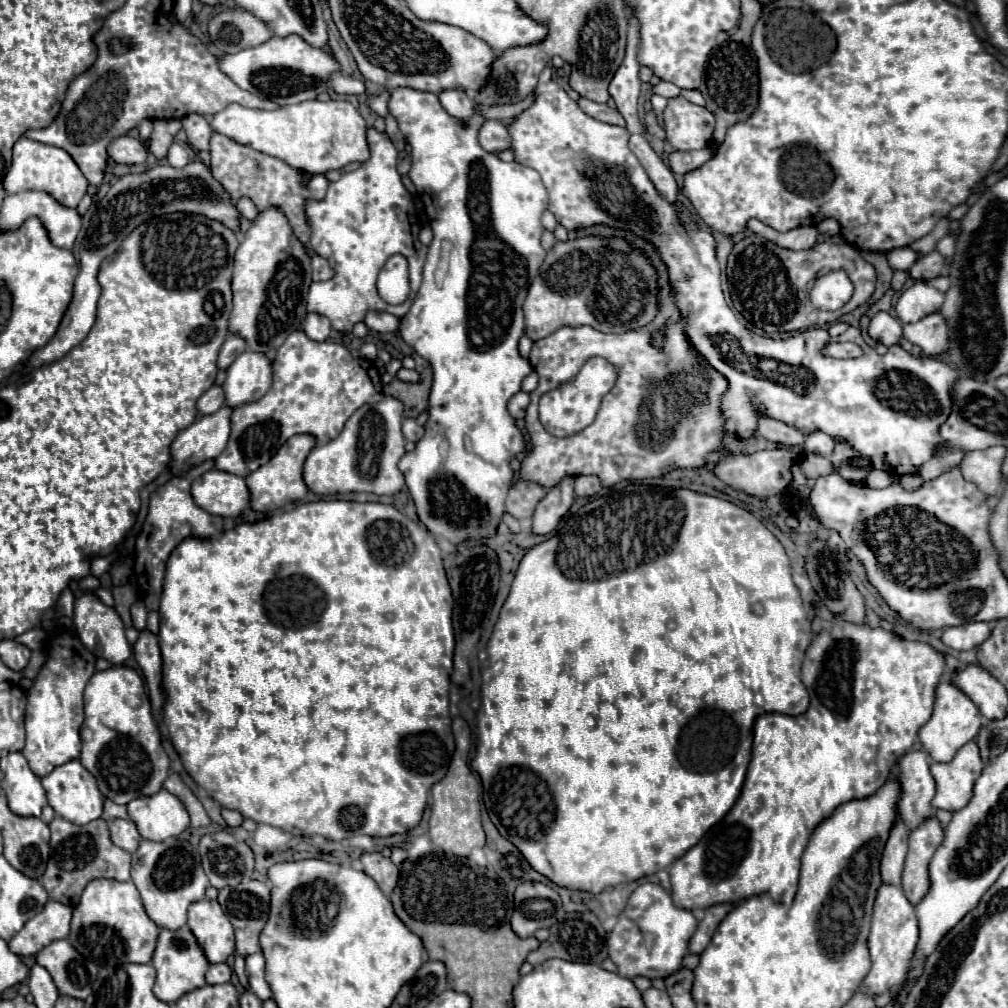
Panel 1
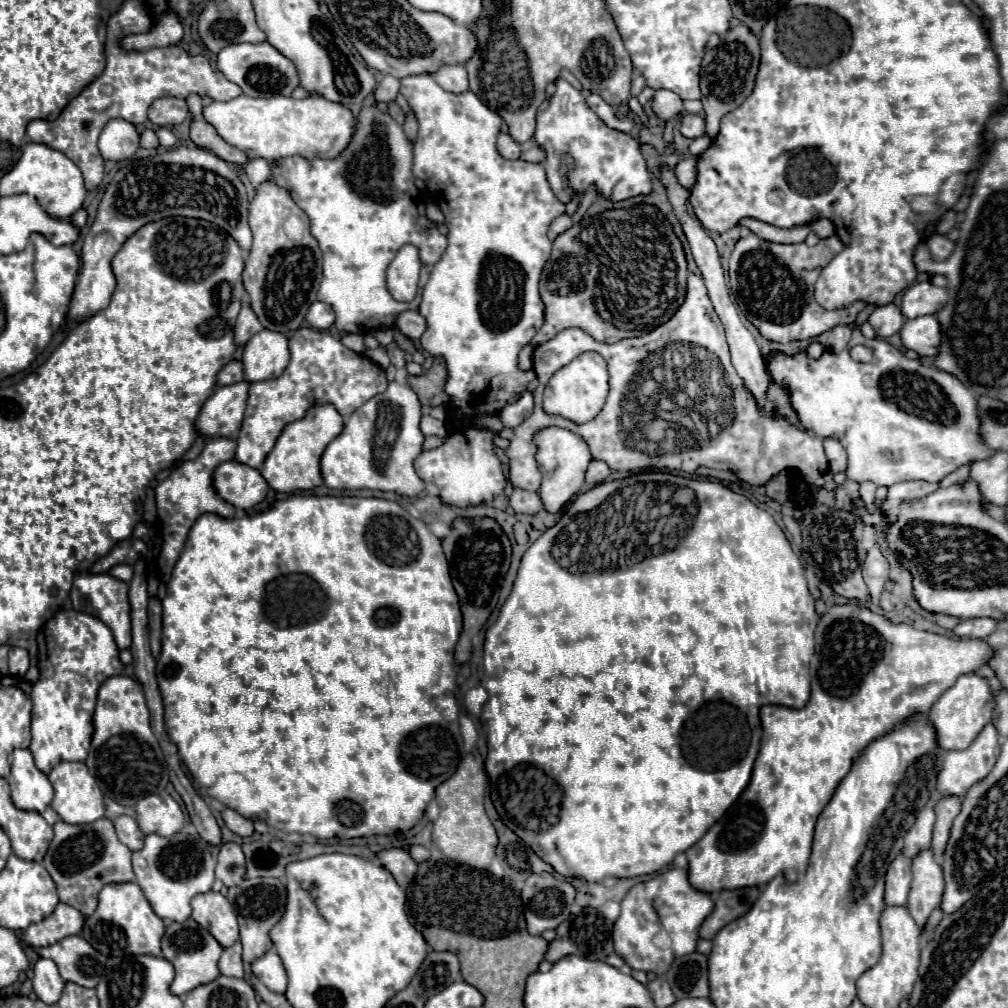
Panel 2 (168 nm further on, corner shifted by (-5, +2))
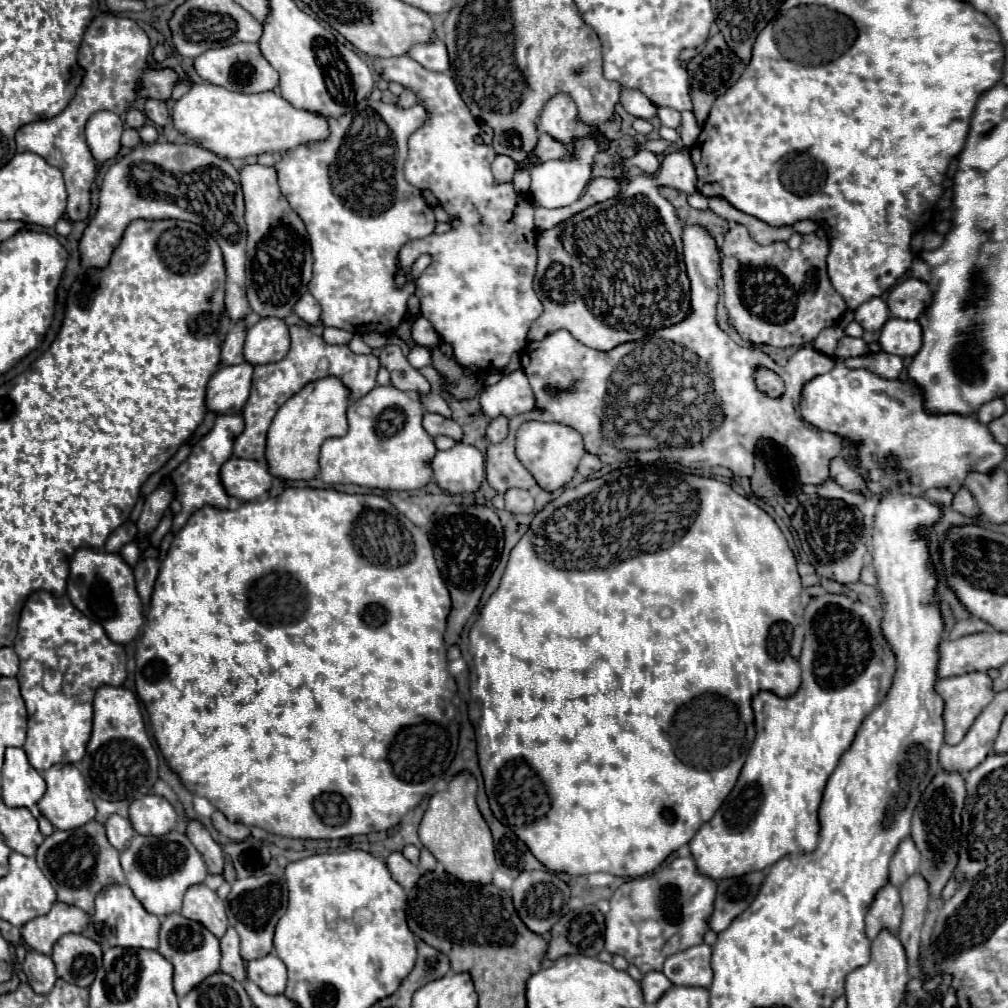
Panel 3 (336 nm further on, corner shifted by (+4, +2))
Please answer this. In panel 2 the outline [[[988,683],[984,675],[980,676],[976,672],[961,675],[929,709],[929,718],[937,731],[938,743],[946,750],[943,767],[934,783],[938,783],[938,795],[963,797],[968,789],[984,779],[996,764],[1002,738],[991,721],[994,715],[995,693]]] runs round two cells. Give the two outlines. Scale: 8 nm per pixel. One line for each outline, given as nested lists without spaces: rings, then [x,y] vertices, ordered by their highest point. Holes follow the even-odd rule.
[[[973,672],[961,675],[952,684],[952,687],[944,691],[936,703],[929,709],[929,718],[937,731],[940,747],[944,750],[967,749],[970,743],[992,720],[995,708],[994,692],[990,689],[987,678]]]
[[[989,721],[967,749],[946,750],[943,767],[934,783],[938,783],[936,785],[938,795],[959,795],[959,797],[963,797],[974,783],[980,782],[993,769],[1000,754],[1001,744],[1001,736],[998,734],[994,723]]]

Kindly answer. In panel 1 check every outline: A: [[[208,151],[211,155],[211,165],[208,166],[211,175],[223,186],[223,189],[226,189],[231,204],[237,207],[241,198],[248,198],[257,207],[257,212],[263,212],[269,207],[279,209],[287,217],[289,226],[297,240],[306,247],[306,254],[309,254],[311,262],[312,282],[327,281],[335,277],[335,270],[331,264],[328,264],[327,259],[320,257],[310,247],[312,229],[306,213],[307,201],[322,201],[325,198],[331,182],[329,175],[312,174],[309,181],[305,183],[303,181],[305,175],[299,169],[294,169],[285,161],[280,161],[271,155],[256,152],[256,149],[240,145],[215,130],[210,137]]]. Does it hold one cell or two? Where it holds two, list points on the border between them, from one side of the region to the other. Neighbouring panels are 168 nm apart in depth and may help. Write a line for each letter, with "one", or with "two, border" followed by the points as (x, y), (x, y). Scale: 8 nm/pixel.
A: one

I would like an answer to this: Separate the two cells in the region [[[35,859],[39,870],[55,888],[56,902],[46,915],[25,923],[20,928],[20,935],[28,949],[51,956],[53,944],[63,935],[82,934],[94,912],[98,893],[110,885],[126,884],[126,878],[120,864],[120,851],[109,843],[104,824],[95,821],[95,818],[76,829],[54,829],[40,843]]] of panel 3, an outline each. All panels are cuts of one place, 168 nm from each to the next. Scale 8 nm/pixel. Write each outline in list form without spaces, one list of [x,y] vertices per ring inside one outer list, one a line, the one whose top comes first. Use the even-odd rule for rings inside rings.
[[[95,818],[76,829],[54,829],[40,843],[35,859],[39,870],[55,888],[56,902],[79,907],[88,916],[94,912],[96,896],[104,887],[126,884],[120,851],[109,843],[104,824],[95,821]]]
[[[54,902],[46,915],[36,917],[20,928],[22,942],[30,950],[51,956],[53,944],[63,935],[82,934],[88,919],[79,907]]]

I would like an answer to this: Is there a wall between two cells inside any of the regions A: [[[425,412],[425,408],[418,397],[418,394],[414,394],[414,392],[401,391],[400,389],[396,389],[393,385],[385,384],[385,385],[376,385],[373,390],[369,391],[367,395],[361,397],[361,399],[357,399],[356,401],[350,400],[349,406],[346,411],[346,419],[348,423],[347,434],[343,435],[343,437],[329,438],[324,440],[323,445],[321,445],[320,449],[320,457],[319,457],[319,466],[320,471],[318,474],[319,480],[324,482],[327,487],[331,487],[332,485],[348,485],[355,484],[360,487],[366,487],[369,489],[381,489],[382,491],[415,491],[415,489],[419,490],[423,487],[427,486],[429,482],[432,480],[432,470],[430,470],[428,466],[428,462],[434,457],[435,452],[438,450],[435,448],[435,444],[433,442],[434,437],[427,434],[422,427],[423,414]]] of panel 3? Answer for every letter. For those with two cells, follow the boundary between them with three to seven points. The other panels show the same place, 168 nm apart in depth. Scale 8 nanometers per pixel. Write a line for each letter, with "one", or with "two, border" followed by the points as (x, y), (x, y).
A: one

